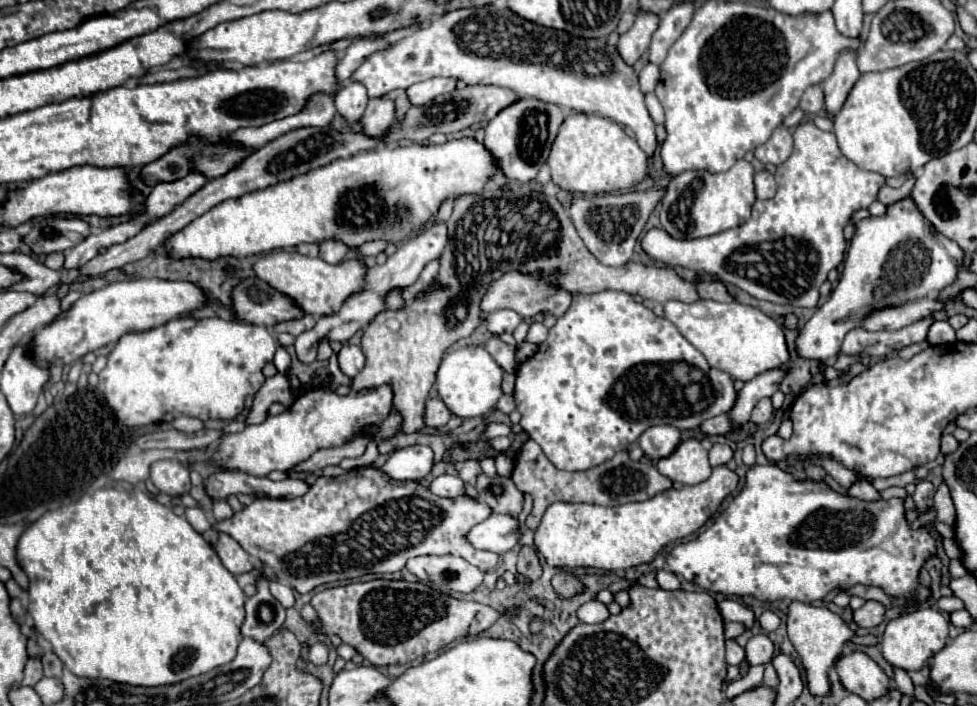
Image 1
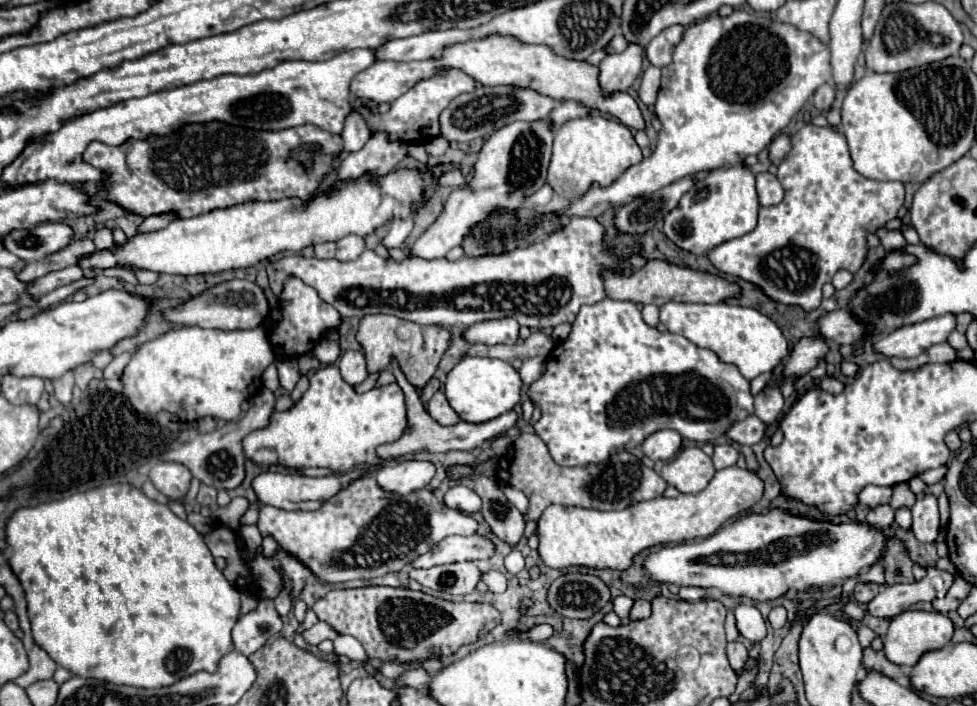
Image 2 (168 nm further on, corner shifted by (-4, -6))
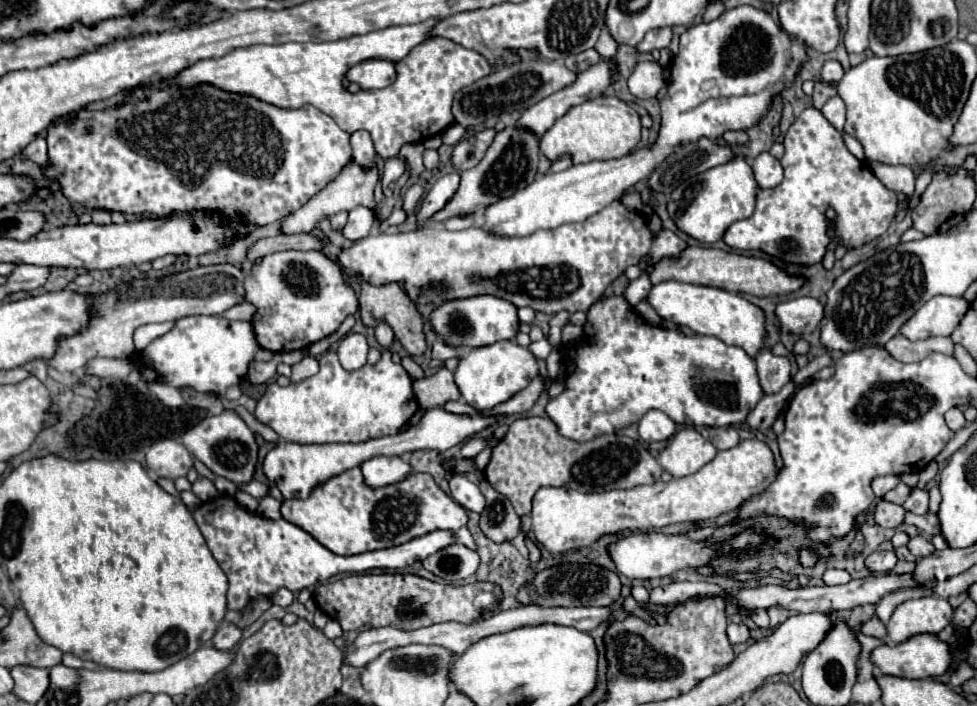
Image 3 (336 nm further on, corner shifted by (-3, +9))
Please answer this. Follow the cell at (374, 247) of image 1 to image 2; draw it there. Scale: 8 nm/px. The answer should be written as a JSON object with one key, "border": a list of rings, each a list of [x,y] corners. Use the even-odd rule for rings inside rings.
{"border":[[[412,212],[408,218],[404,218],[404,220],[394,220],[392,222],[392,228],[390,228],[390,232],[388,232],[388,236],[382,240],[382,244],[386,246],[386,248],[400,248],[402,244],[404,244],[404,240],[408,238],[408,234],[412,232],[412,226],[414,226],[414,216],[416,216],[416,212]]]}

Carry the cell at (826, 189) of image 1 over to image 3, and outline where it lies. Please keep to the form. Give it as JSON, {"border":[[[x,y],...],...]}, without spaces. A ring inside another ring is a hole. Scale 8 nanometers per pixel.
{"border":[[[807,107],[791,123],[791,127],[783,139],[783,145],[785,145],[785,155],[781,159],[781,165],[785,171],[783,183],[773,189],[757,191],[755,213],[749,219],[737,221],[727,229],[727,233],[723,235],[725,245],[729,245],[731,249],[739,249],[739,251],[763,251],[769,257],[777,257],[783,263],[811,267],[811,265],[823,261],[827,247],[833,239],[839,239],[839,245],[843,245],[849,251],[849,249],[859,249],[859,247],[871,243],[873,239],[877,239],[879,235],[883,235],[887,231],[887,227],[897,211],[897,195],[875,177],[869,163],[859,161],[845,147],[843,133],[837,131],[823,117],[823,113],[819,109]],[[827,209],[835,211],[835,219],[831,223],[831,229],[833,229],[831,235],[825,229],[825,211]]]}

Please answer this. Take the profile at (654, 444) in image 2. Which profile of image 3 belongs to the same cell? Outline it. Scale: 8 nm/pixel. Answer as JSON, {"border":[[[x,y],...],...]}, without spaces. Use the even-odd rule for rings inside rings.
{"border":[[[651,409],[649,413],[645,413],[645,417],[639,421],[639,437],[647,443],[667,441],[675,435],[675,431],[677,431],[675,421],[657,409]]]}

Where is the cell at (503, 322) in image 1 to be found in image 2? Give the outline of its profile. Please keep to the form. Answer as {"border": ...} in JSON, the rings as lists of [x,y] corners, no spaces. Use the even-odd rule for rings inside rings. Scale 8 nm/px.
{"border":[[[506,318],[506,320],[484,320],[478,324],[468,326],[462,332],[462,338],[468,344],[486,344],[486,346],[494,346],[494,344],[516,344],[518,340],[518,322],[514,318]]]}

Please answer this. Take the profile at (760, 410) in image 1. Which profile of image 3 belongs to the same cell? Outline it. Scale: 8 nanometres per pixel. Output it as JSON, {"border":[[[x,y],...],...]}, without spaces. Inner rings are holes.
{"border":[[[763,349],[757,355],[757,375],[759,375],[759,385],[765,395],[779,393],[791,379],[791,365],[787,357],[775,357],[771,351]]]}

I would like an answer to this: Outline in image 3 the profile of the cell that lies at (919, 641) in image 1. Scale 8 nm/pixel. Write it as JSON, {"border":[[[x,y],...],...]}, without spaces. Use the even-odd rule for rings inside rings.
{"border":[[[921,597],[901,603],[889,623],[887,635],[893,643],[905,643],[909,637],[919,633],[939,633],[951,623],[953,607],[947,599]]]}

